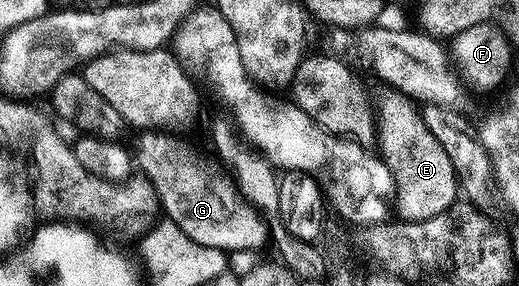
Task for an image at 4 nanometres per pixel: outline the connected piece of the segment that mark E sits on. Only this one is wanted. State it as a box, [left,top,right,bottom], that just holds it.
[374,86,458,221]

